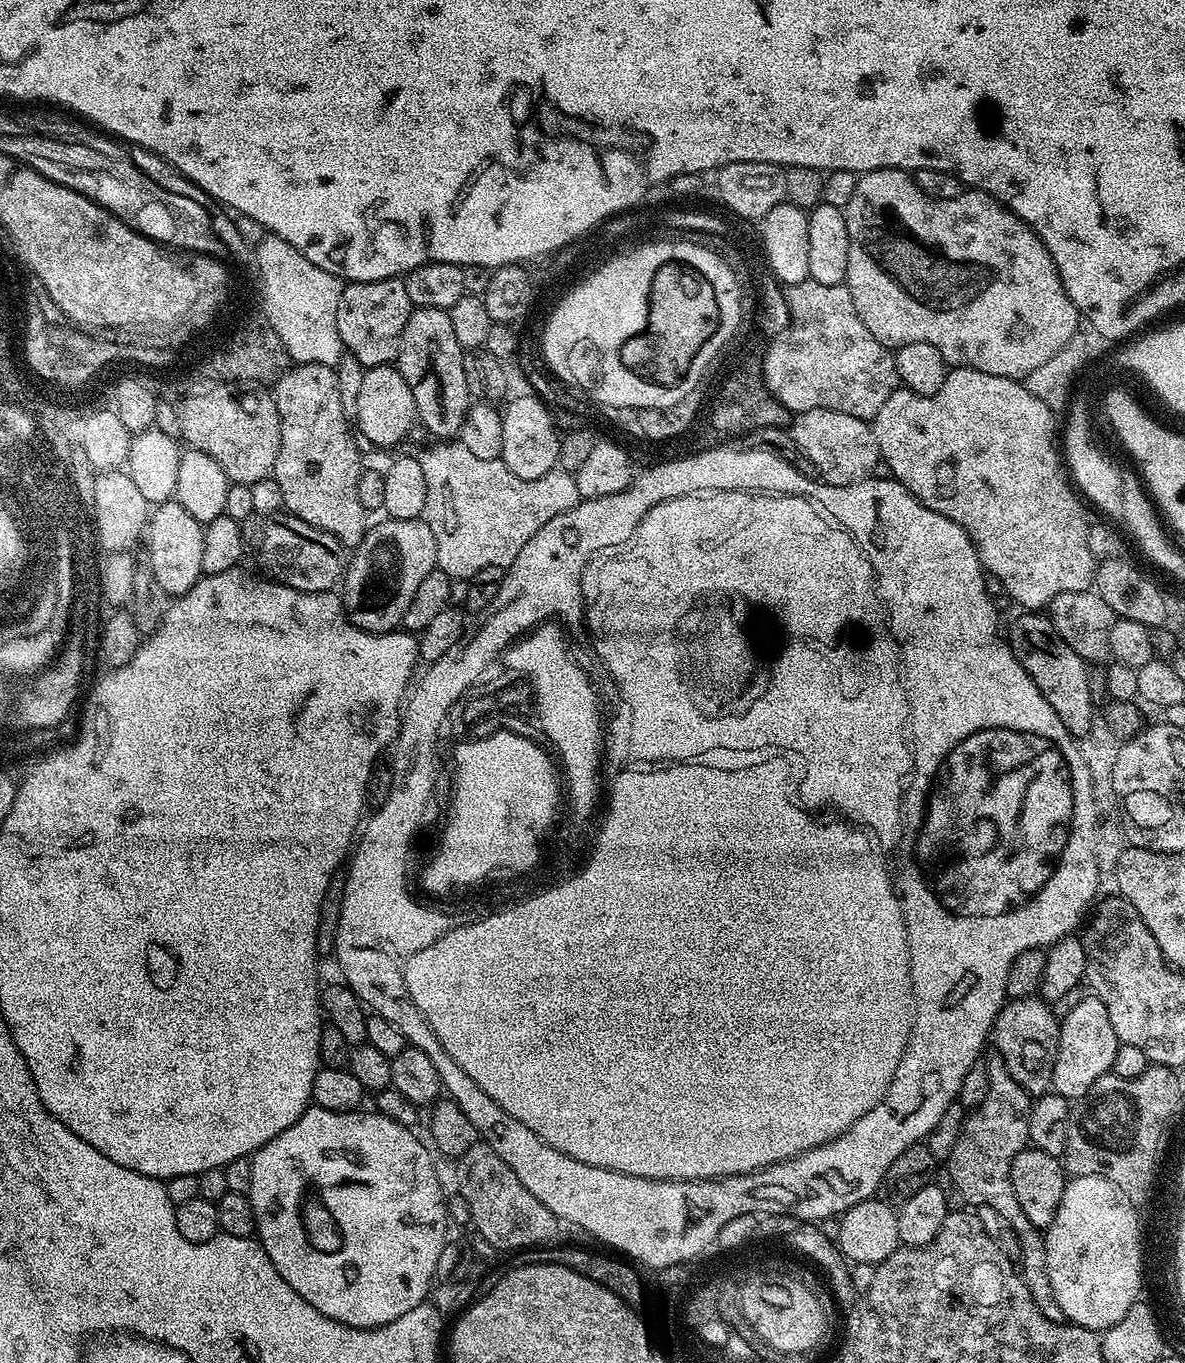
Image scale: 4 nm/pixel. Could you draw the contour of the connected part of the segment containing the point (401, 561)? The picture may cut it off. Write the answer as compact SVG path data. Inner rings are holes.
M384 518L381 524L376 524L365 531L362 542L355 545L353 554L346 564L346 571L342 577L342 604L353 624L363 628L366 632L381 633L392 630L401 623L404 611L408 609L410 598L418 588L422 578L437 567L436 543L434 534L423 518L414 520L394 520Z

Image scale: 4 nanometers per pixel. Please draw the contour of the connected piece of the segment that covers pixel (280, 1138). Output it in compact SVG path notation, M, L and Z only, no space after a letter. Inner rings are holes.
M309 1106L300 1115L298 1122L294 1122L294 1126L282 1130L282 1134L278 1134L273 1140L251 1153L252 1177L247 1197L254 1206L258 1243L266 1250L268 1260L274 1262L278 1274L282 1274L282 1278L286 1278L286 1282L290 1282L290 1286L294 1286L294 1290L298 1290L298 1294L302 1294L302 1298L306 1298L306 1302L314 1306L314 1310L343 1324L349 1324L352 1328L380 1328L383 1324L394 1322L394 1318L402 1318L406 1310L414 1310L414 1306L425 1303L437 1279L435 1276L438 1276L436 1268L438 1241L449 1231L450 1217L446 1192L440 1189L440 1176L436 1173L436 1164L432 1161L433 1153L429 1145L427 1143L424 1145L415 1136L417 1133L413 1129L404 1128L378 1111L364 1111L335 1112Z

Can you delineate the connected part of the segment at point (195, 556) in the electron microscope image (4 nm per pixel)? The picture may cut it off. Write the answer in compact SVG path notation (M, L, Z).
M176 499L165 500L151 509L146 525L148 531L148 561L156 585L175 598L202 575L202 538L204 524L195 520Z

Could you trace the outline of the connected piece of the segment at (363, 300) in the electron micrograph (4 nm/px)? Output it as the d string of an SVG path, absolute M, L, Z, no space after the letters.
M403 279L353 280L345 283L342 298L338 298L338 334L347 355L356 359L365 369L376 368L379 364L392 364L400 355L402 330L413 307Z

